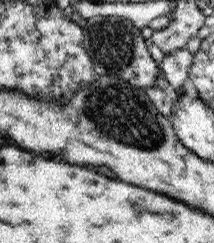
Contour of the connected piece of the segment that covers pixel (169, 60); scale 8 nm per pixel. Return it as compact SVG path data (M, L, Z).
M186 48L164 54L160 66L174 98L181 94L187 94L190 98L198 96L198 90L189 82L189 68L191 68L192 60L193 53L187 51Z

